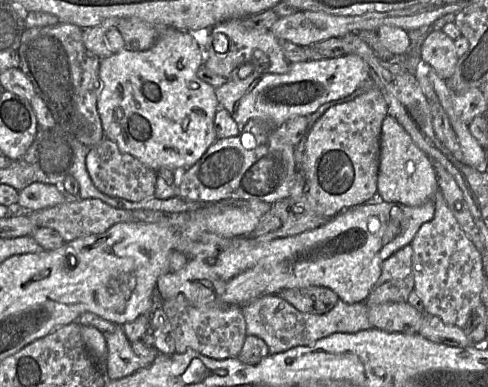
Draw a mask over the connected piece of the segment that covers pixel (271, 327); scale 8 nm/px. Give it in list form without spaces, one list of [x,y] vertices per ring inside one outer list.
[[[265,295],[246,303],[241,310],[247,335],[262,339],[270,354],[282,353],[298,346],[309,346],[333,333],[356,333],[372,327],[365,302],[345,303],[339,300],[327,313],[309,314],[298,311],[279,295]]]

